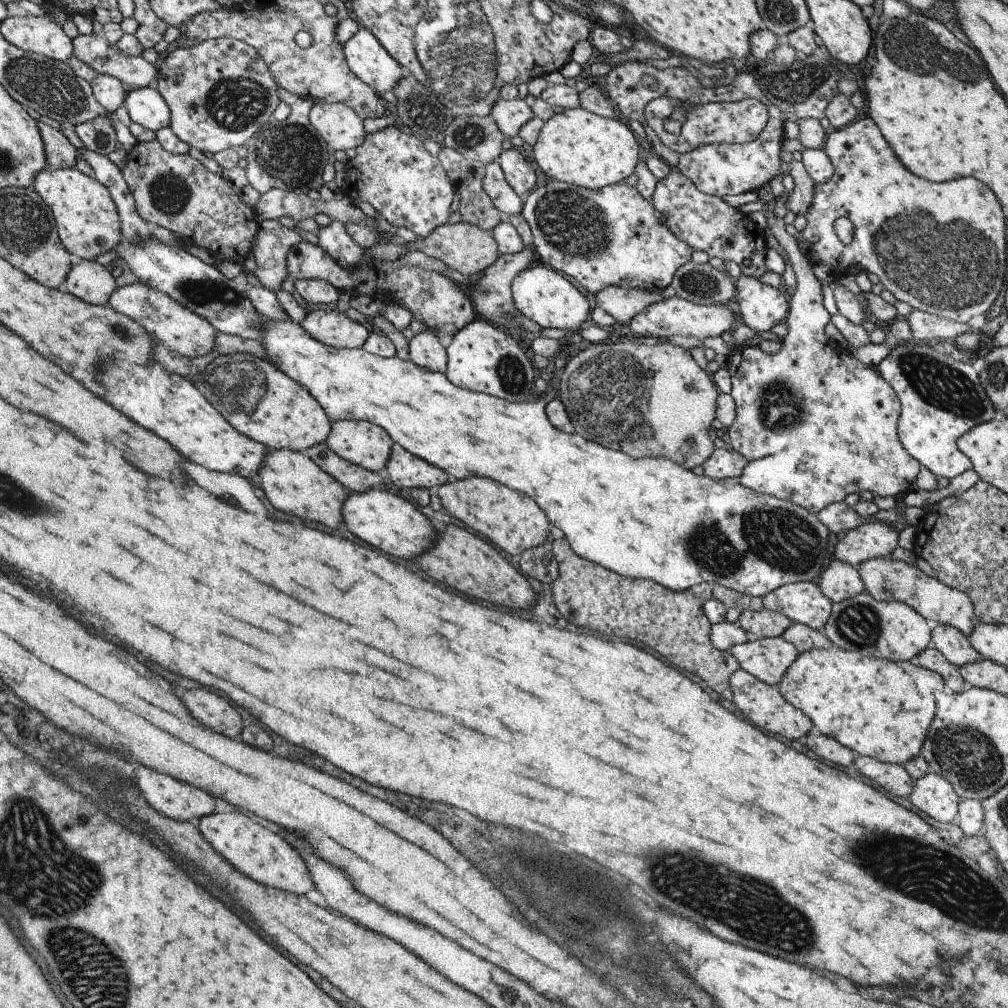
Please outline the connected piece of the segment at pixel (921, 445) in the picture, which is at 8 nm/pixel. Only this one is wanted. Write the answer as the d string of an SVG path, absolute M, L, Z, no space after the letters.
M913 340L897 346L878 364L876 370L882 378L894 389L901 404L901 413L897 422L897 433L904 448L912 455L922 467L926 467L938 478L954 478L966 470L973 468L972 461L957 445L957 440L965 432L977 424L992 420L995 408L988 398L979 374L972 364L960 361L954 356L947 355L940 348L931 347L927 342Z

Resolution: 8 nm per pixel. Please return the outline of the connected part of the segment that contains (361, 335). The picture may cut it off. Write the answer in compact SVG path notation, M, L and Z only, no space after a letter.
M322 306L314 307L306 313L306 318L300 325L311 334L315 340L333 348L362 348L370 337L370 332L350 320L336 307L333 310L322 310Z

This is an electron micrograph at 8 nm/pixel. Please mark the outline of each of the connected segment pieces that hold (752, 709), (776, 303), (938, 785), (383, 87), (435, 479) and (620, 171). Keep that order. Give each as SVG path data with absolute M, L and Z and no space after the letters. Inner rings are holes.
M738 669L730 677L731 689L734 695L733 702L736 708L758 728L770 734L778 734L790 740L798 740L804 734L814 731L813 722L799 708L793 707L781 694L777 686L772 686L758 680L745 670Z
M744 274L735 280L735 287L735 310L752 330L768 332L776 323L786 320L789 301L783 288L774 288Z
M932 772L915 782L910 802L938 822L955 822L961 798L948 780Z
M360 26L358 32L344 44L348 65L359 80L381 96L398 84L404 70L388 55L375 34Z
M393 443L386 472L390 480L396 484L398 489L421 488L436 491L450 481L448 474L440 472L436 466L428 466L424 460L416 458L411 452L406 452L405 448Z
M578 106L578 108L558 112L550 120L544 121L544 126L542 126L538 140L529 156L536 161L536 164L548 177L554 180L572 184L576 188L600 190L608 185L625 181L635 172L642 154L638 142L638 136L633 133L627 121L621 117L614 120L604 118L602 115L598 116Z

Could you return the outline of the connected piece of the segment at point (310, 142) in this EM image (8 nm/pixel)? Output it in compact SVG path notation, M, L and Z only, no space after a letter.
M280 88L278 98L290 106L292 113L282 122L272 118L257 131L254 156L248 156L248 159L246 156L248 182L260 194L273 189L288 190L300 195L311 190L320 190L325 184L323 174L329 164L330 155L326 142L309 122L313 100L295 96L284 88Z

